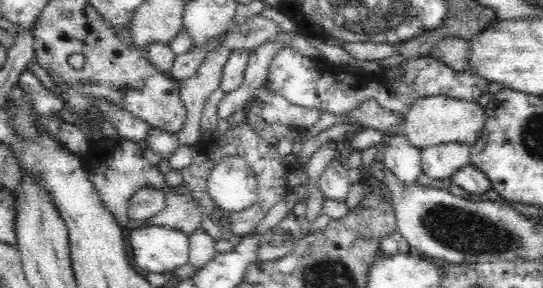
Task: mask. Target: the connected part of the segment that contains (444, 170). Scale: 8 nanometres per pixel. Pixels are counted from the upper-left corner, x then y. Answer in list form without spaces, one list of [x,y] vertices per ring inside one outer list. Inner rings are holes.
[[[452,142],[445,145],[430,146],[429,148],[420,150],[420,159],[421,171],[426,176],[430,176],[432,180],[446,180],[446,178],[450,178],[463,166],[471,164],[470,145]]]

